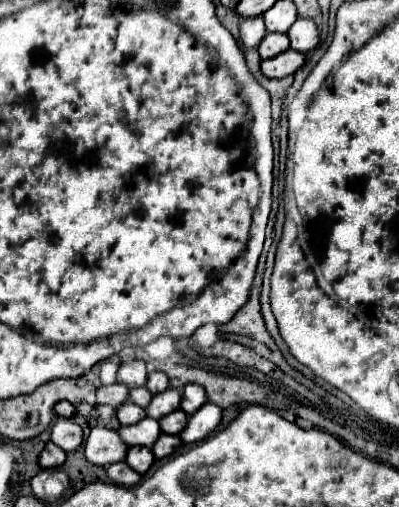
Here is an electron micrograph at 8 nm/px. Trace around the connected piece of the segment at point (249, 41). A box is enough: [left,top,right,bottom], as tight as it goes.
[240,16,268,48]

